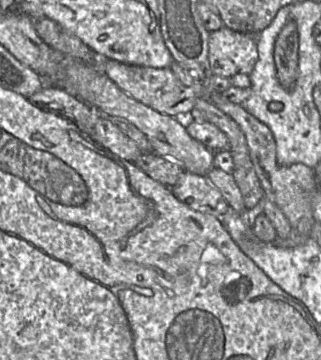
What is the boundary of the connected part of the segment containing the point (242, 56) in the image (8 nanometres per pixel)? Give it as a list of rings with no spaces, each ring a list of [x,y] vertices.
[[[226,26],[210,32],[208,57],[212,73],[227,78],[236,74],[249,75],[258,60],[255,35]]]

